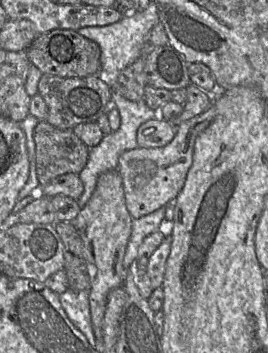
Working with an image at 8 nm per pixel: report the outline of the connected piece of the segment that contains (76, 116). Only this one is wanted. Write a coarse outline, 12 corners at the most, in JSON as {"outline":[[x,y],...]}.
{"outline":[[43,74],[46,121],[60,129],[95,122],[112,90],[99,75]]}

